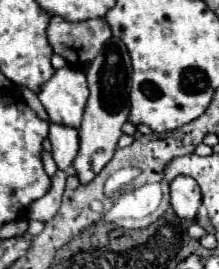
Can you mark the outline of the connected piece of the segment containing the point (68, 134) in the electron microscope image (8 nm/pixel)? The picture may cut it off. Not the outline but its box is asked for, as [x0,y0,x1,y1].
[49,123,79,169]

